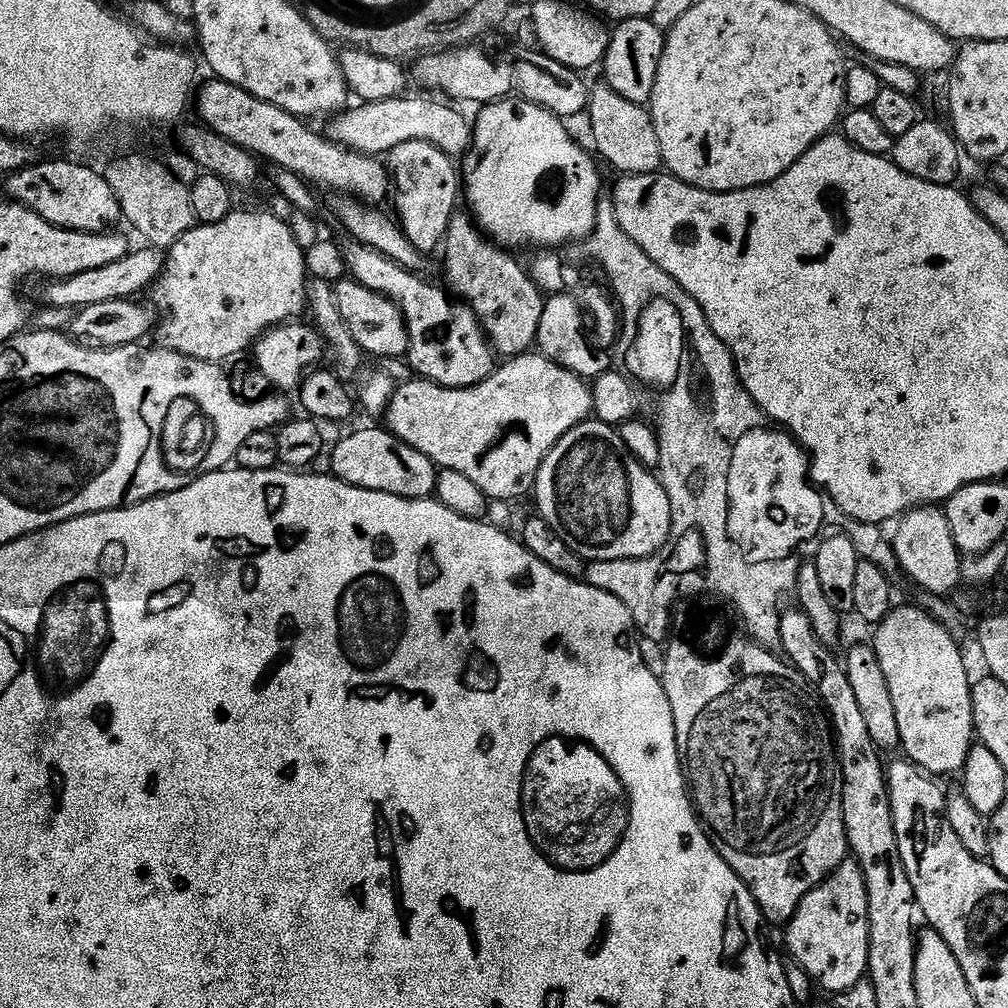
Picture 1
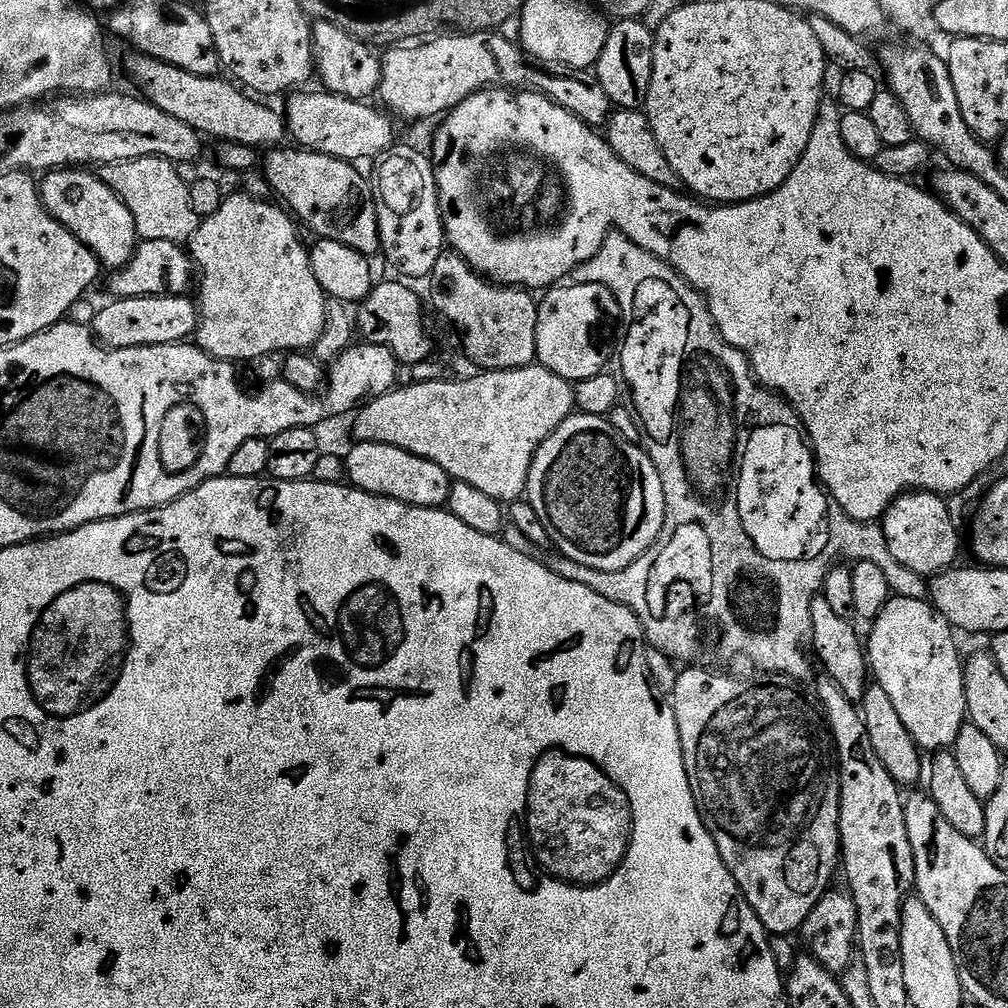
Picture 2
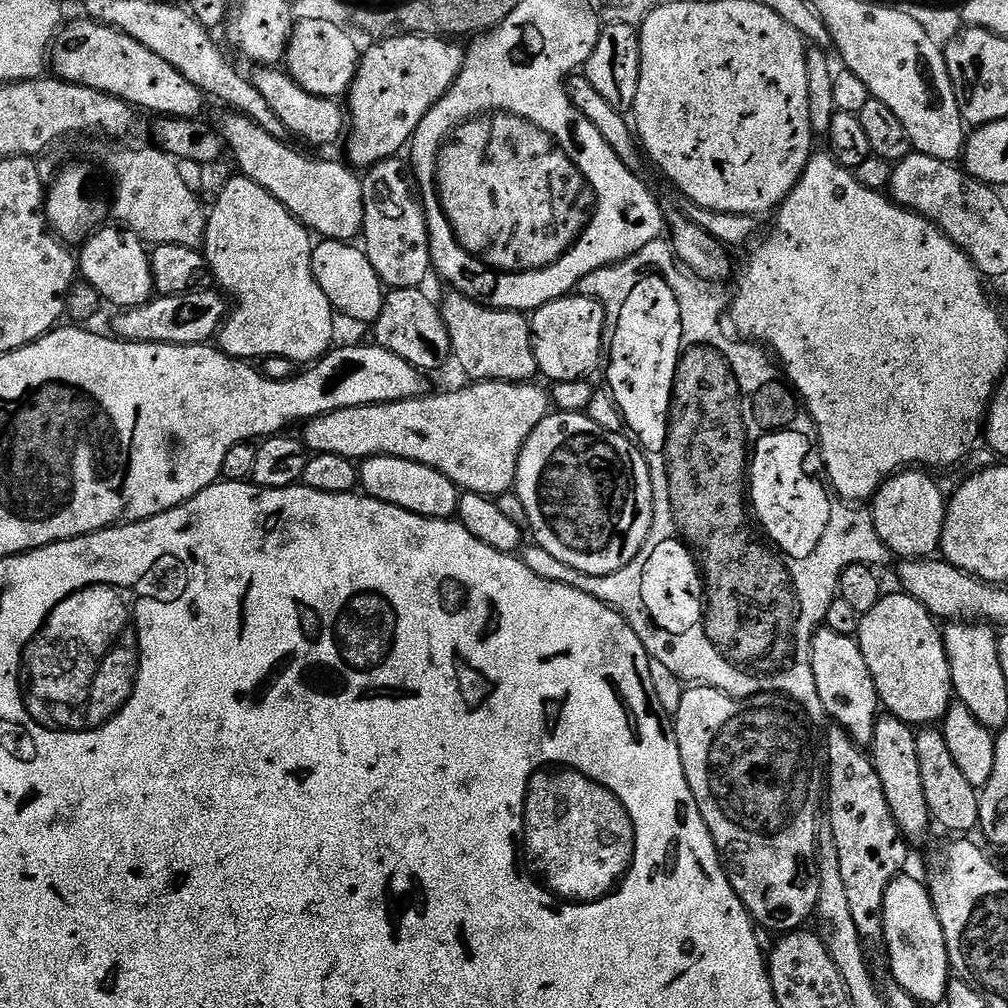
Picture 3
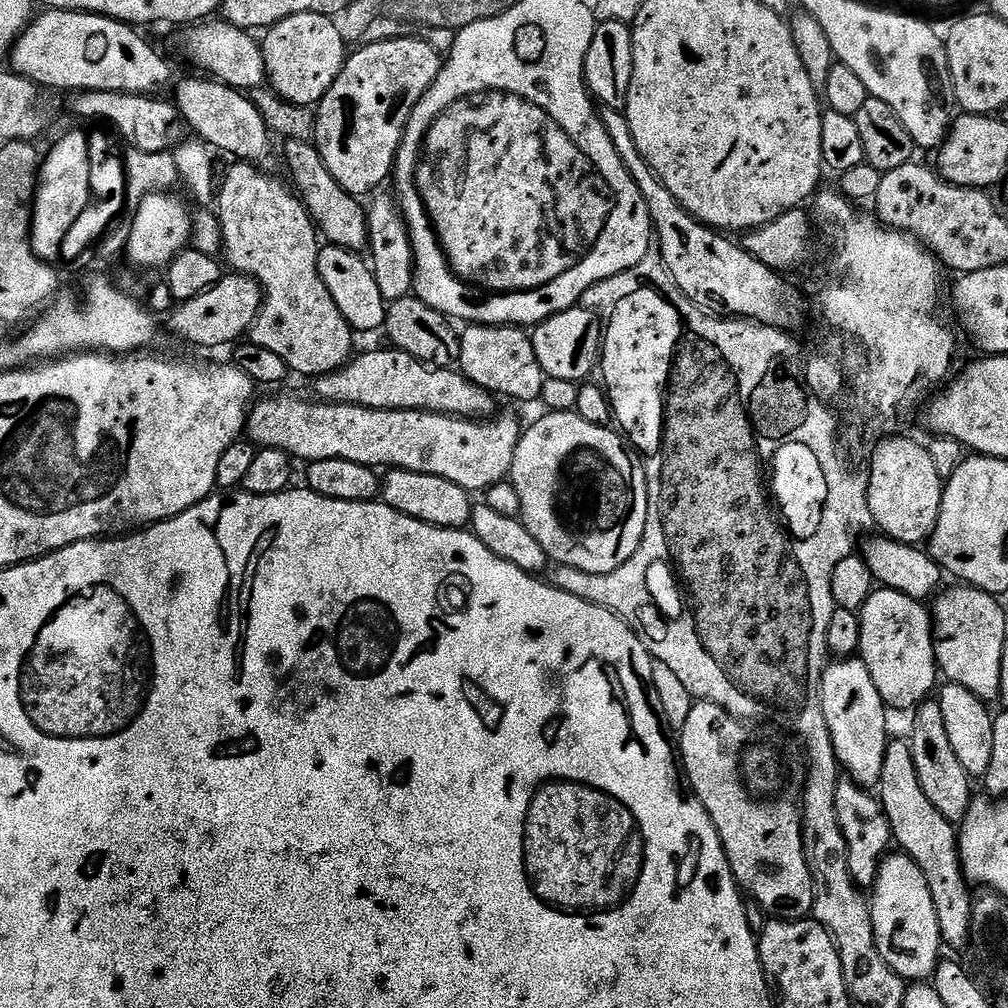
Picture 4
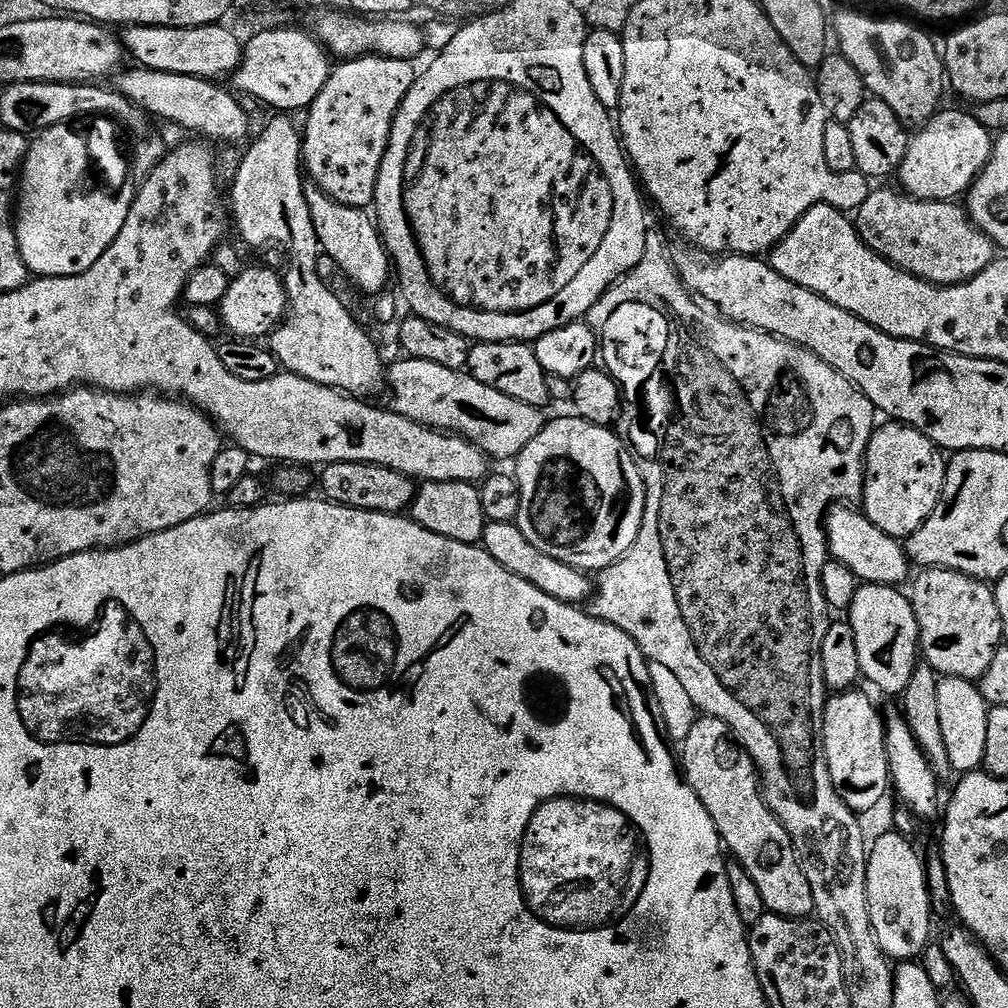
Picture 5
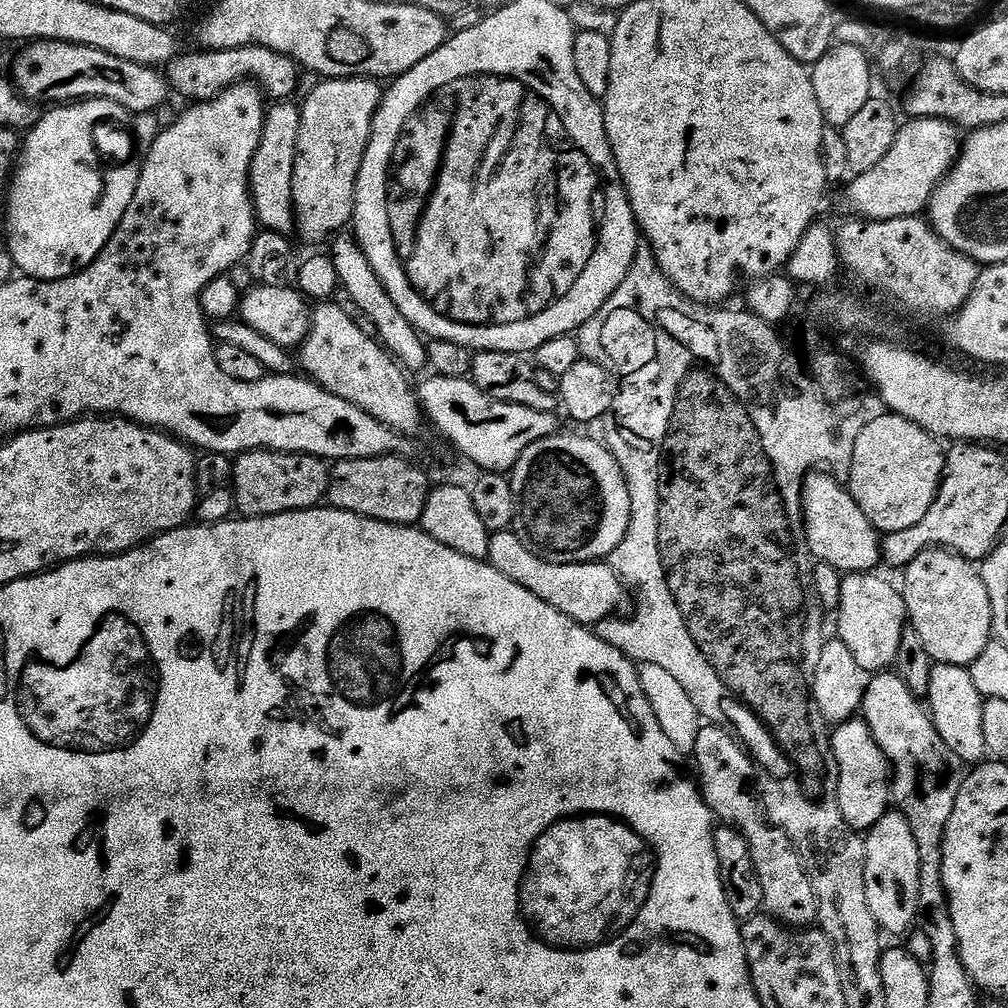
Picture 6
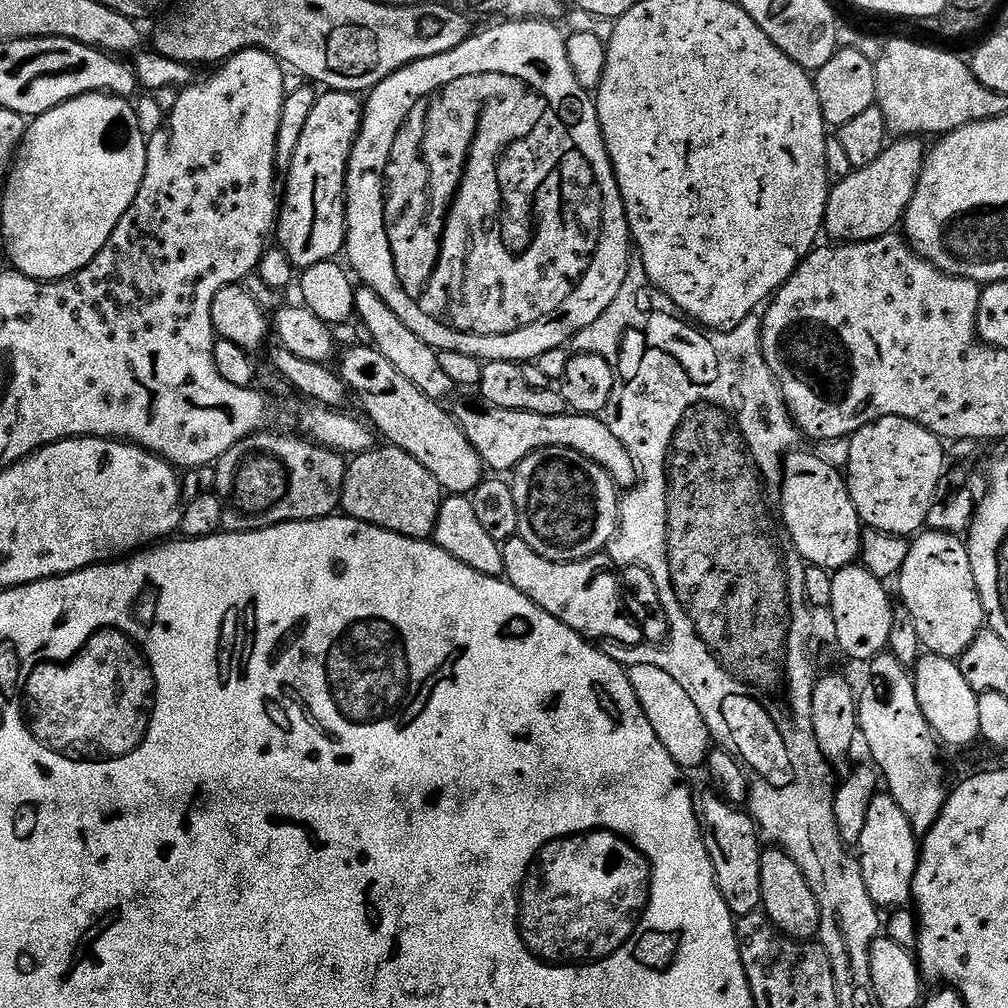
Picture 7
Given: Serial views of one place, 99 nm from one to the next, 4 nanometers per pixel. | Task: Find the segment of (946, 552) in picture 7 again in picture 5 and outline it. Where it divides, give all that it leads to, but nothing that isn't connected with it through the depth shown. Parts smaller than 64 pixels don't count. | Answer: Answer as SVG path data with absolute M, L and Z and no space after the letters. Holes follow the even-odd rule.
M929 568L919 575L916 585L910 591L910 599L920 627L920 652L923 659L941 677L953 676L979 682L990 667L997 648L1001 647L1003 640L1000 639L1006 636L995 591L983 580L973 580L966 574L945 568Z

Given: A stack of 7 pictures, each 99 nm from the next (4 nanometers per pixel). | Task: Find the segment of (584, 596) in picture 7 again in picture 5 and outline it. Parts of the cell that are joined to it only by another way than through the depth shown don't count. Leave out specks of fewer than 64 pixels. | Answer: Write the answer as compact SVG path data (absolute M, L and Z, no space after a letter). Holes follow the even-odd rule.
M515 522L485 523L482 547L496 567L510 570L512 576L517 576L525 584L538 586L538 590L550 594L550 598L558 598L563 604L580 606L593 595L593 581L581 569L571 568L566 562L558 562L558 558L550 558L550 554L542 554L542 550L530 546L530 542L526 542L526 534L522 534Z

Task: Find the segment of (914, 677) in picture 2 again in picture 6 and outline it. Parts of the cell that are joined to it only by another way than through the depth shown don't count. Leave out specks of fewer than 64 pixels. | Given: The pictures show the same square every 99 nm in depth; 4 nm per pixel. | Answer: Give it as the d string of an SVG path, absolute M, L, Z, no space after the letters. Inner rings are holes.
M854 572L844 576L842 582L842 602L838 609L840 616L840 632L838 639L850 648L854 659L864 674L875 674L891 669L896 663L899 643L902 640L903 632L908 624L908 611L904 605L904 597L901 589L896 588L888 580L883 580L880 574L865 574Z

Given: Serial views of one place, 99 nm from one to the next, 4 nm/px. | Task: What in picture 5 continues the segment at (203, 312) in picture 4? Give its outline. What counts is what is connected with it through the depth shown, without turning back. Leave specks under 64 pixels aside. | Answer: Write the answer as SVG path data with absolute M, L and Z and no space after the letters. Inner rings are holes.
M246 266L242 274L229 279L226 296L218 305L218 313L223 331L229 332L229 337L253 342L271 337L288 315L288 295L284 289L283 275L272 268Z

